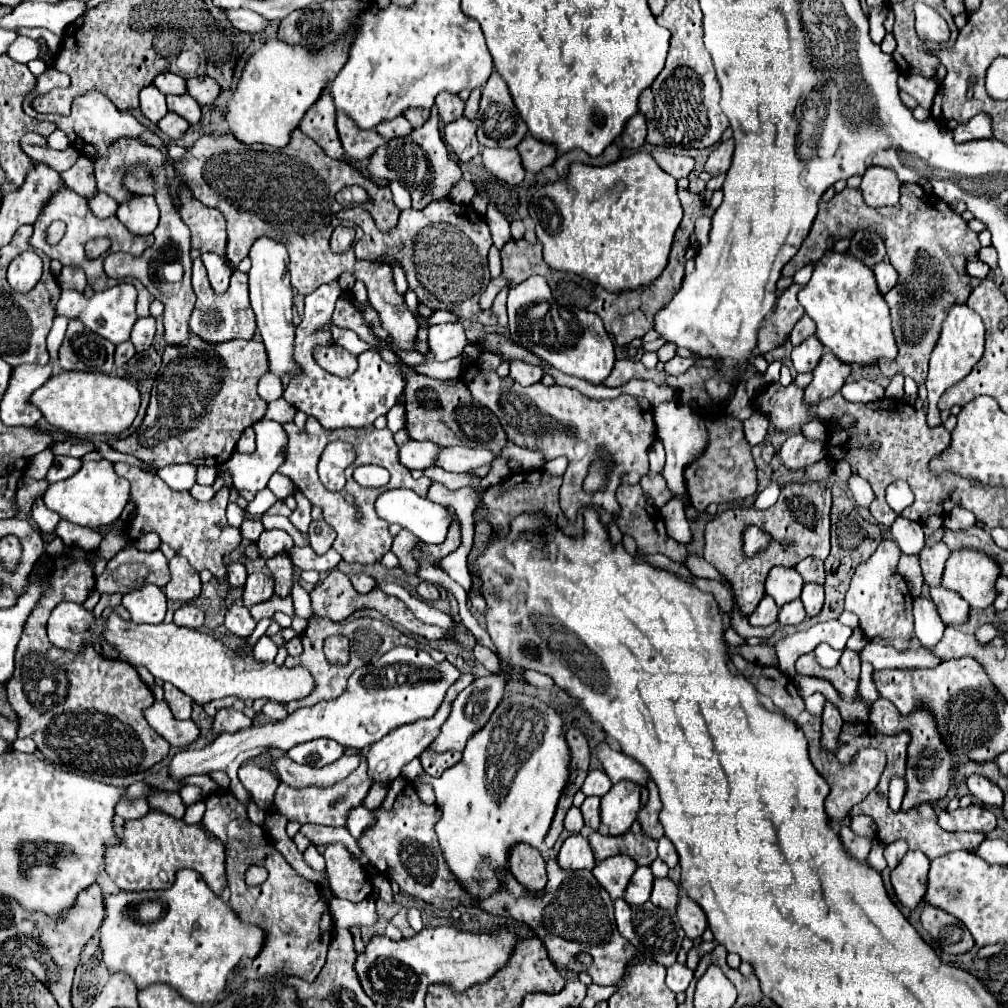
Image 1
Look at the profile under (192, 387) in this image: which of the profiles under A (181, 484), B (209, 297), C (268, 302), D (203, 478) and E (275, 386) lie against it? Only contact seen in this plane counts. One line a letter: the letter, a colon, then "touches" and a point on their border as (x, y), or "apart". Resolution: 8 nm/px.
A: touches (177, 464)
B: touches (220, 341)
C: touches (267, 354)
D: touches (208, 466)
E: touches (257, 390)

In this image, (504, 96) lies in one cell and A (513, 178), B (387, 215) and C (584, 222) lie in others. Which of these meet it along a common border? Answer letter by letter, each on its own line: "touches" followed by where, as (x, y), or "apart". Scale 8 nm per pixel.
A: touches (499, 147)
B: apart
C: apart

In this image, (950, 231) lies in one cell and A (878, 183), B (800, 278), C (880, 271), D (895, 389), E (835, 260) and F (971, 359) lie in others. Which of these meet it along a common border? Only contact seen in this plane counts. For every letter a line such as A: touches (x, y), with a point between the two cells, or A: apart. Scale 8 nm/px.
A: touches (881, 206)
B: touches (802, 267)
C: touches (897, 277)
D: touches (897, 374)
E: touches (891, 331)
F: touches (938, 337)

